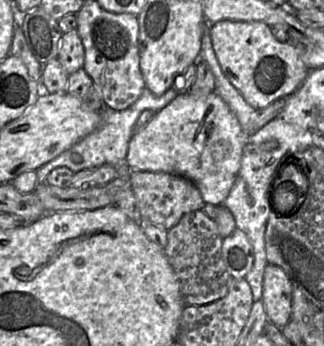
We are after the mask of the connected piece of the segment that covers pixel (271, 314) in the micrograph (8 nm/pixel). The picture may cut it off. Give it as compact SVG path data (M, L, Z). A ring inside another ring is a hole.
M267 263L263 273L261 300L268 321L283 328L292 317L292 286L281 267Z

